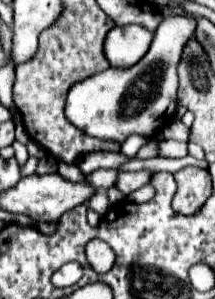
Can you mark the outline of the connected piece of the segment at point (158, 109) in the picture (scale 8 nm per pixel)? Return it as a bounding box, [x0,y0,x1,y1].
[64,16,194,144]

